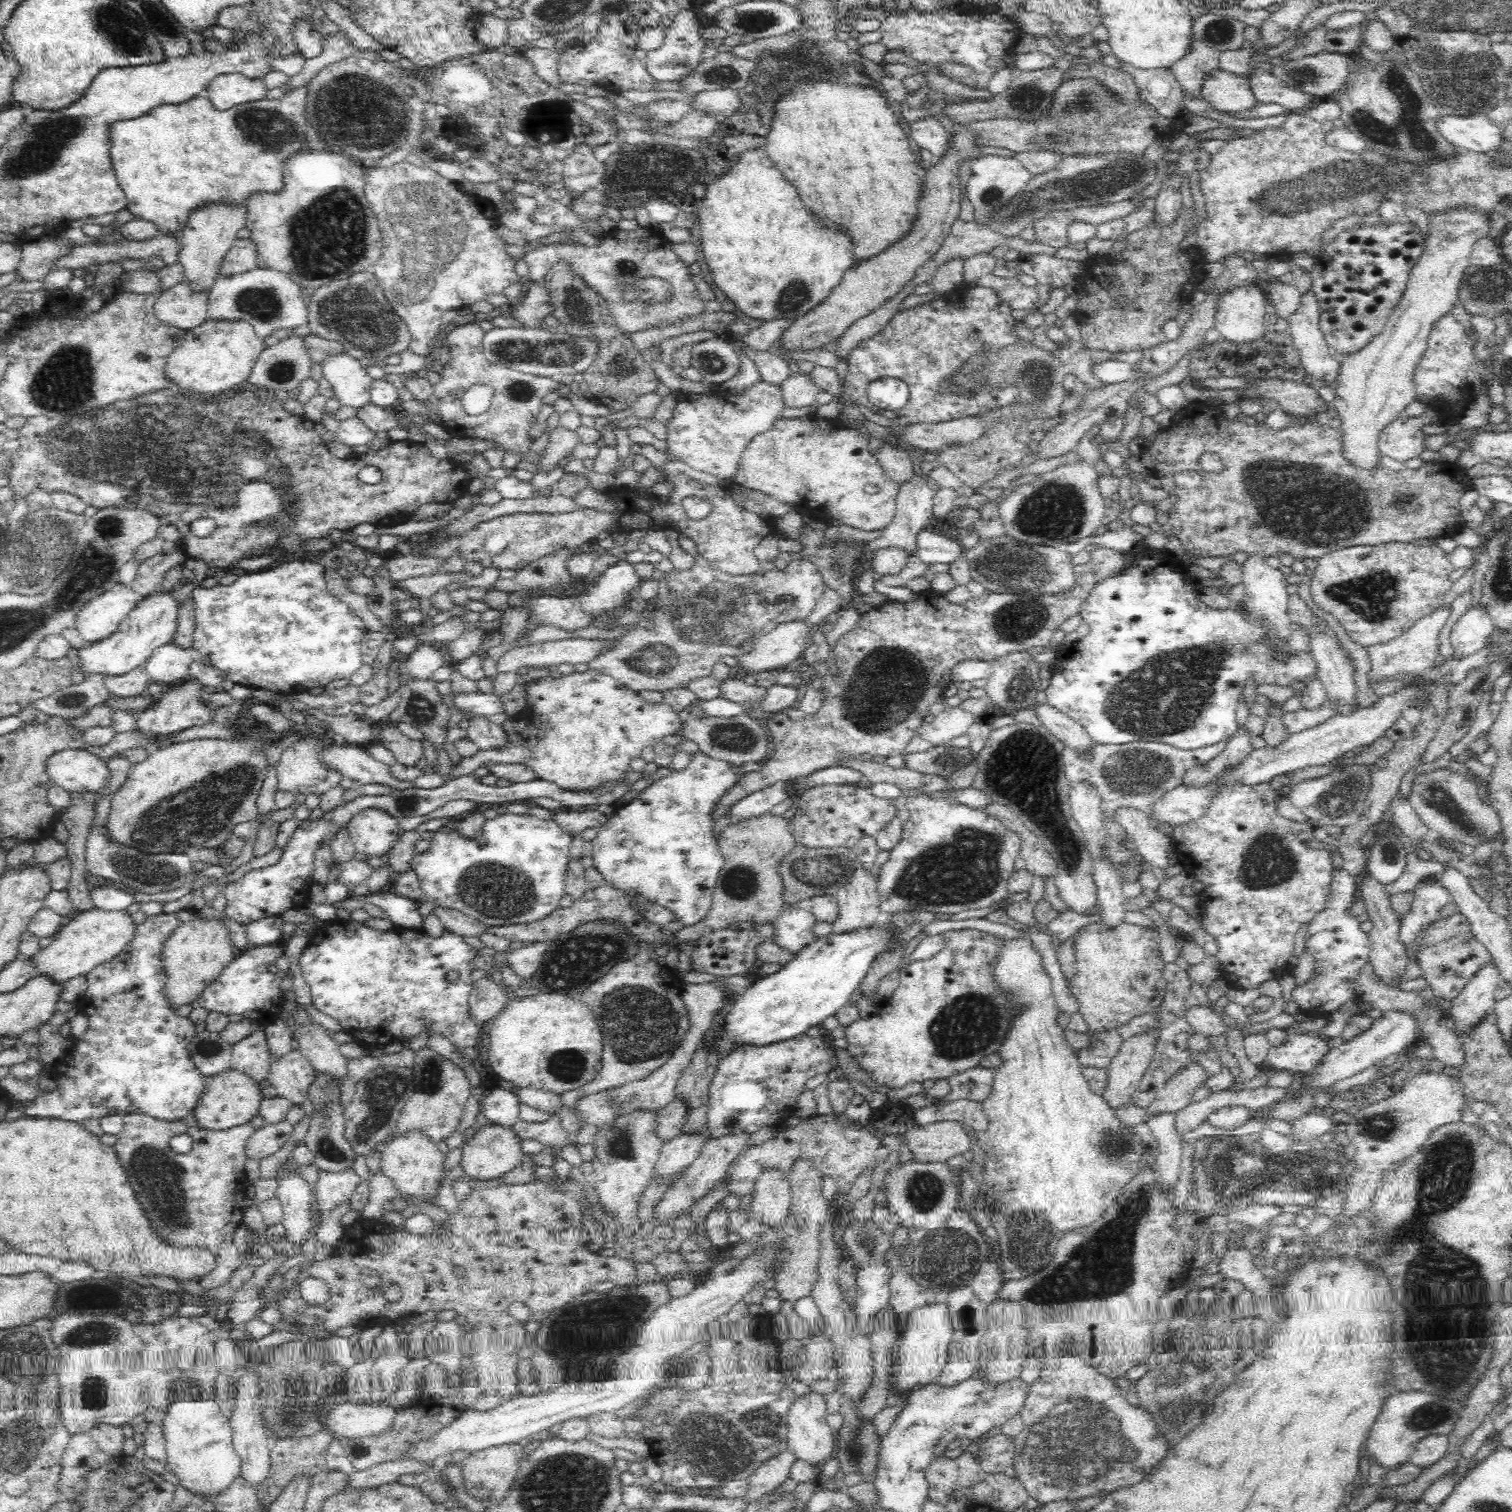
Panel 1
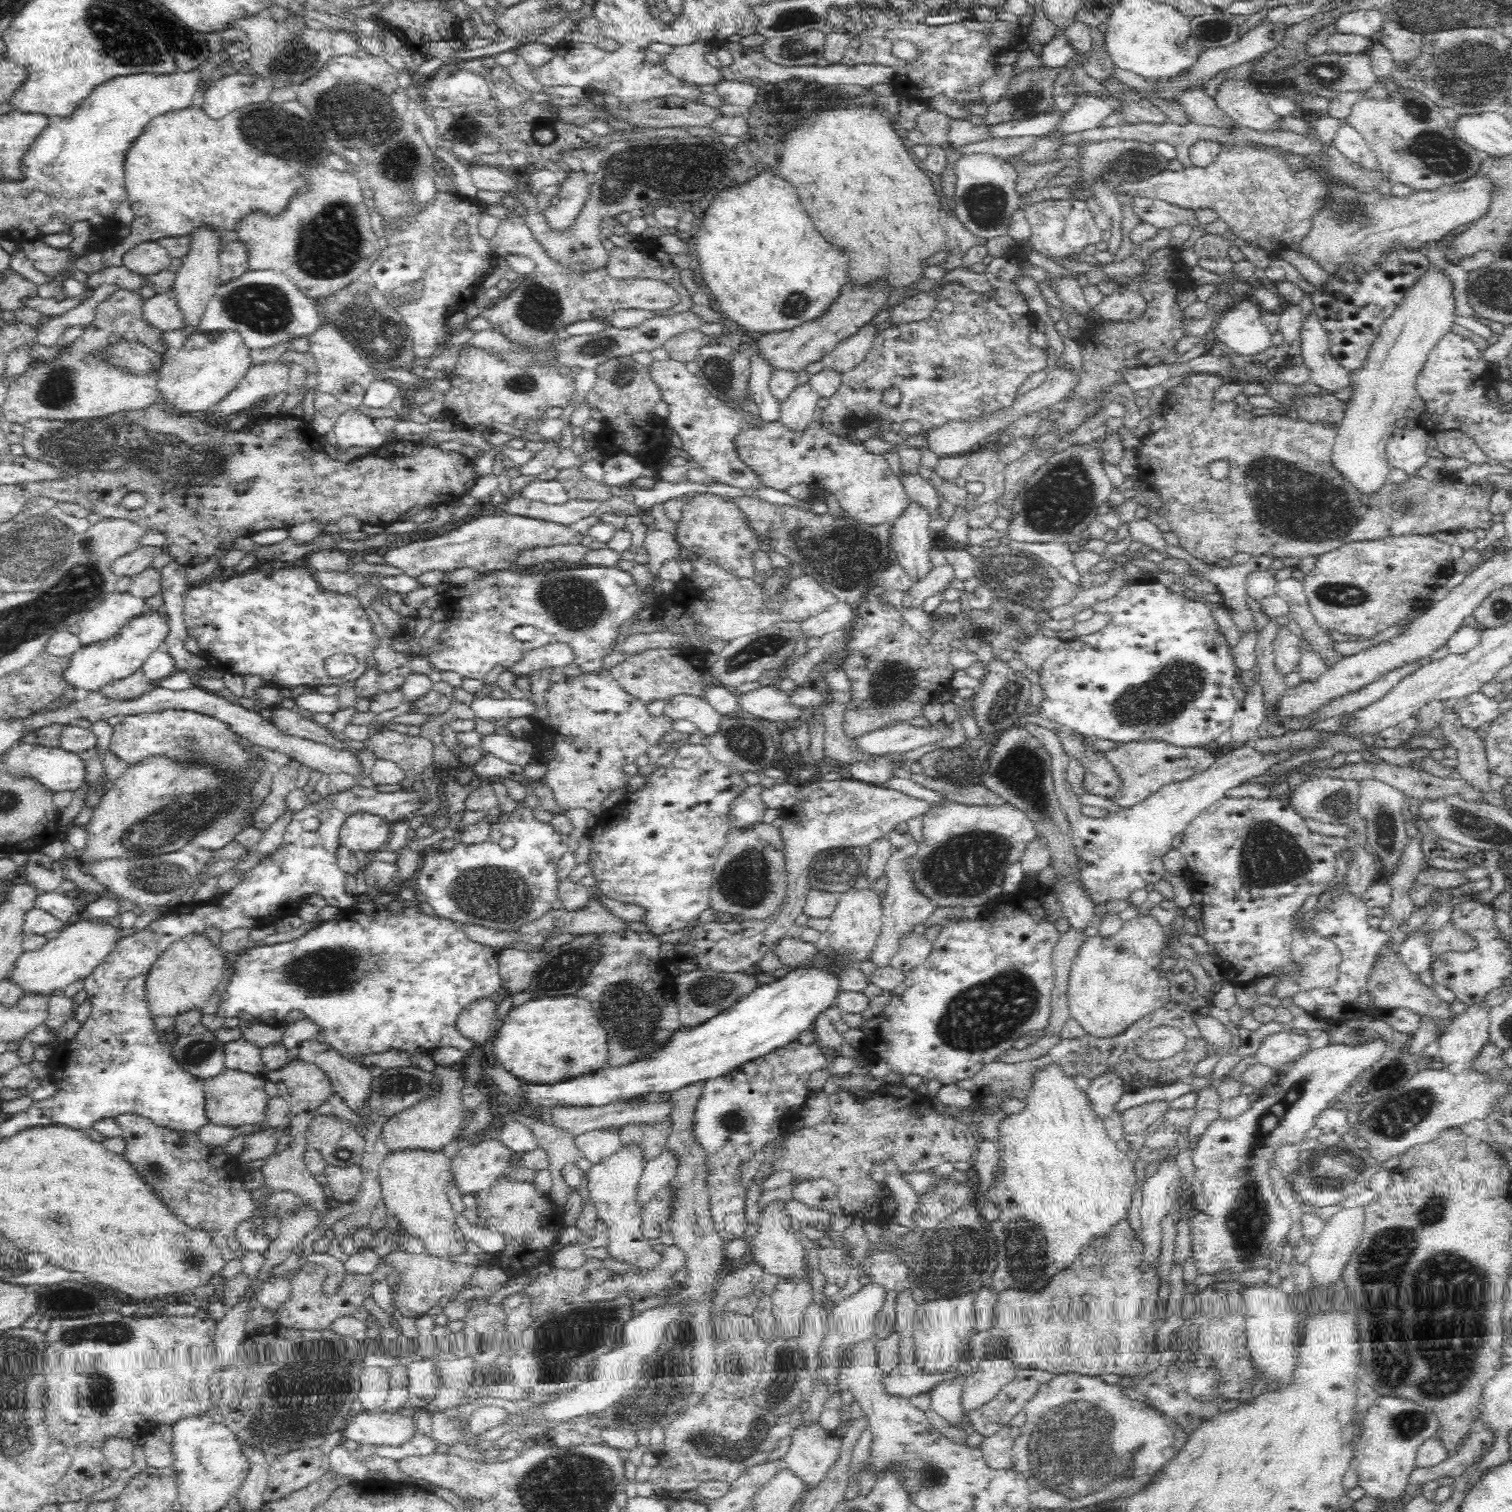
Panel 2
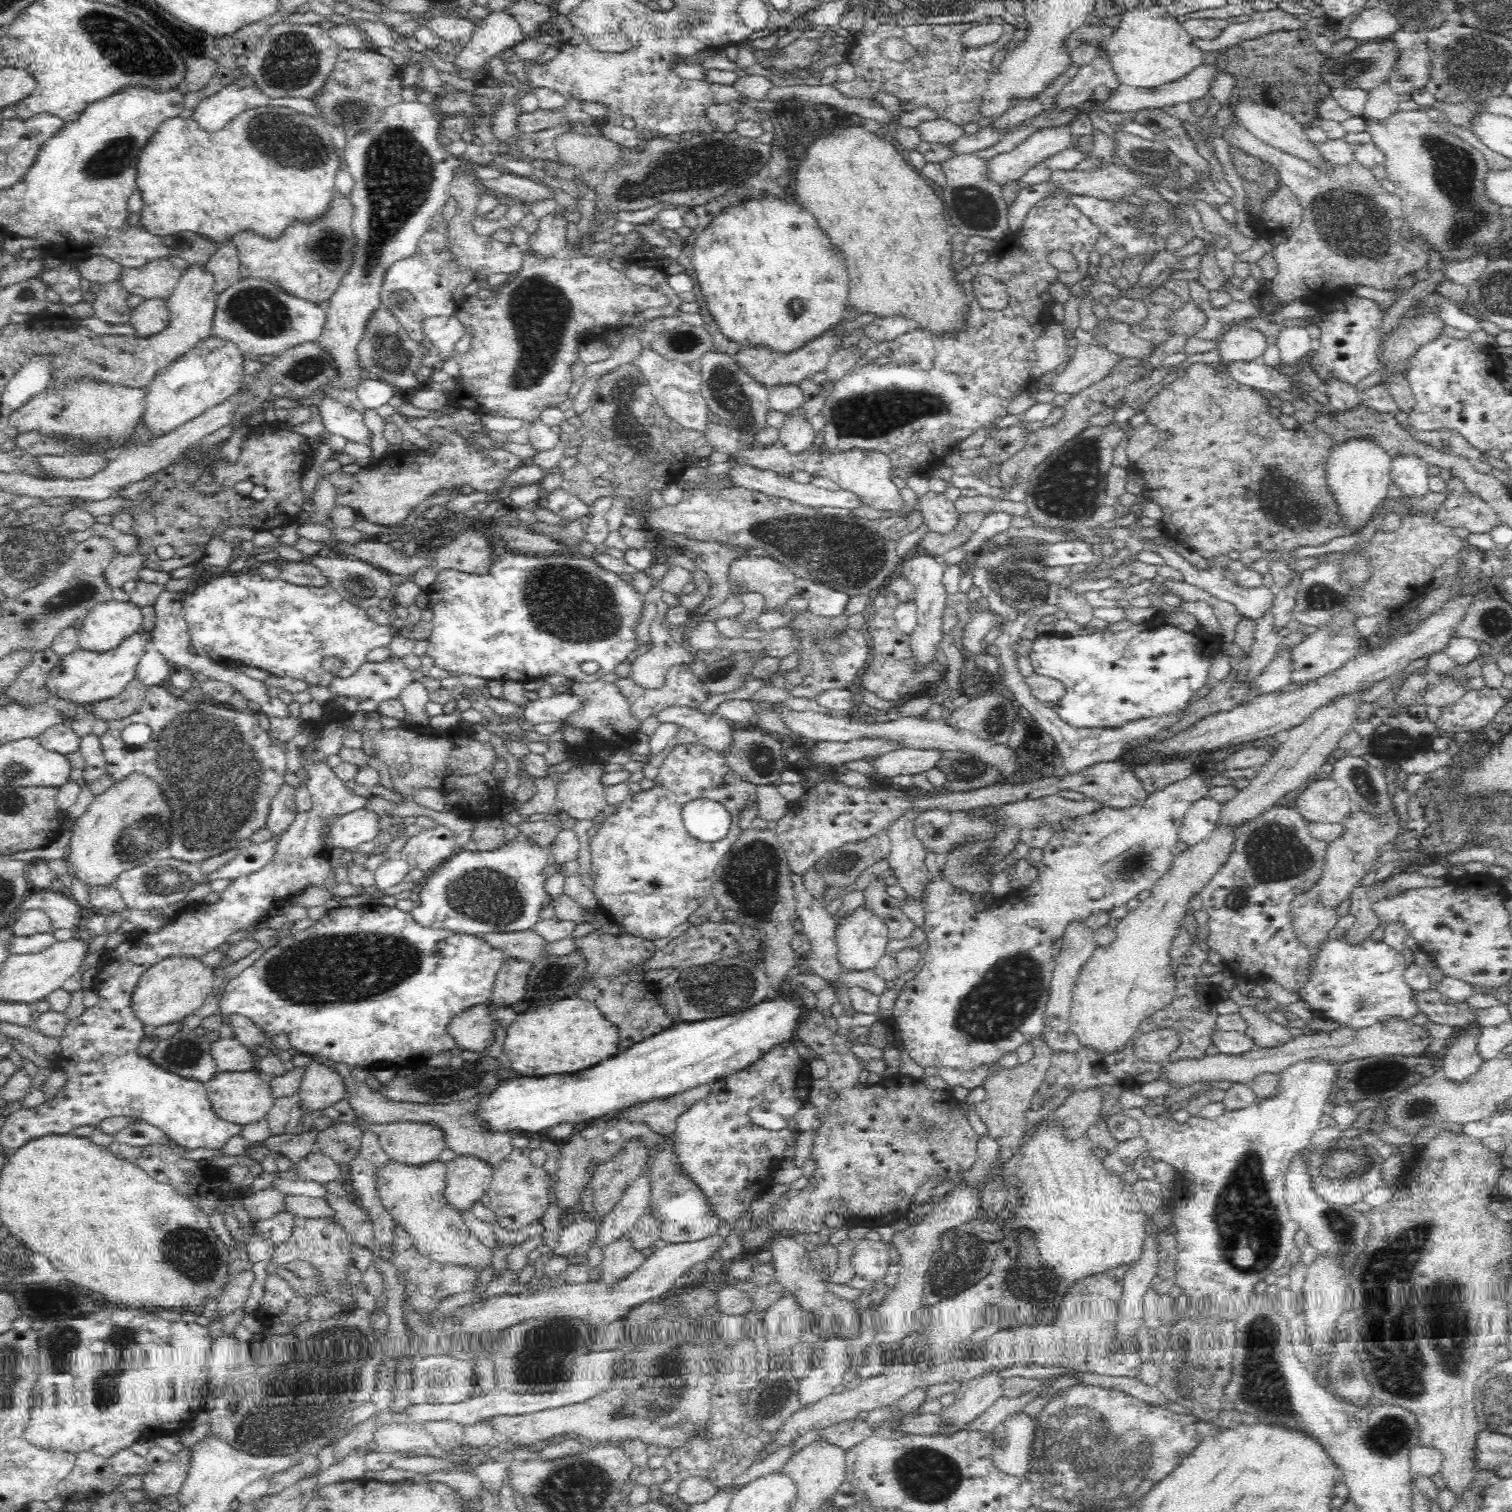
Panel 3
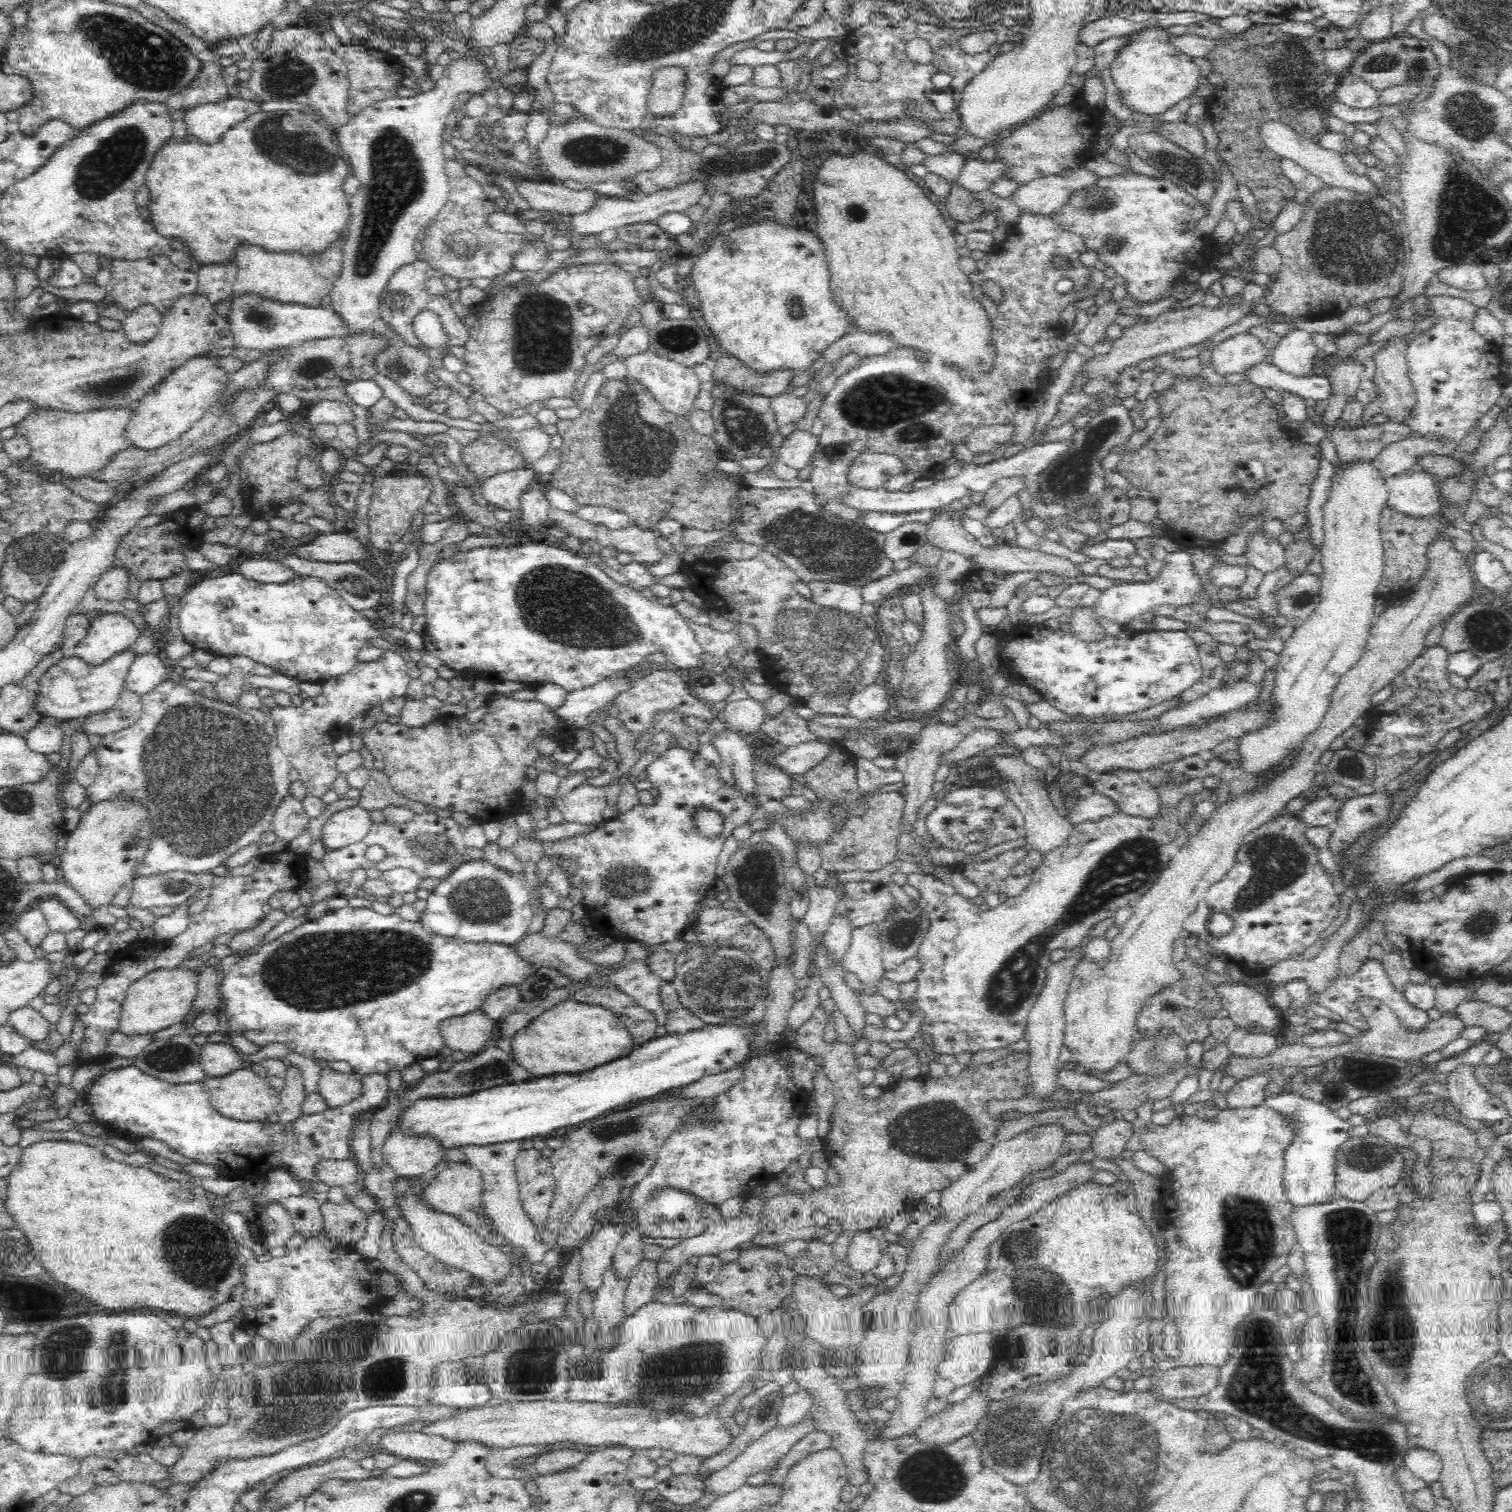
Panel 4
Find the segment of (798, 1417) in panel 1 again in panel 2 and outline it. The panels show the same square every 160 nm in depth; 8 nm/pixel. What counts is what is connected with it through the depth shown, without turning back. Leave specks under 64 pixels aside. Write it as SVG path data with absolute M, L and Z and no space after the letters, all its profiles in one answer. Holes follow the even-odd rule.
M818 1423L796 1426L788 1452L783 1456L786 1468L805 1486L806 1492L817 1488L841 1456L842 1440Z

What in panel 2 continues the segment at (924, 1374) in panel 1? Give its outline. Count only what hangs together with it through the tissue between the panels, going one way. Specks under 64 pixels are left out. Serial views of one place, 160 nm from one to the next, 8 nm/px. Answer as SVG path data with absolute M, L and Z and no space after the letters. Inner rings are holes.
M979 1291L954 1298L925 1301L916 1311L912 1340L913 1352L918 1365L928 1368L928 1372L945 1371L958 1364L963 1351L961 1347L975 1329L973 1326L973 1307Z

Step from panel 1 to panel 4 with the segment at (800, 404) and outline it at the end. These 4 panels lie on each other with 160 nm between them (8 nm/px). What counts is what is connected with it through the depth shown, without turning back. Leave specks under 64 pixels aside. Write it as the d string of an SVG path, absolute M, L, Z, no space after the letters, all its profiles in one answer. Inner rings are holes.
M794 429L781 445L778 452L779 462L792 470L802 470L811 464L817 446L816 436L809 431Z

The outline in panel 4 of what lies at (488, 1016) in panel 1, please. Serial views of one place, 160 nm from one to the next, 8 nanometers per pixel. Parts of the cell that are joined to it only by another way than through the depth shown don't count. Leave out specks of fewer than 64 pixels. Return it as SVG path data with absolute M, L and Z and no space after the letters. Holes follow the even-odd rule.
M479 1010L441 1020L439 1031L445 1046L453 1051L474 1053L486 1048L494 1036L496 1023Z

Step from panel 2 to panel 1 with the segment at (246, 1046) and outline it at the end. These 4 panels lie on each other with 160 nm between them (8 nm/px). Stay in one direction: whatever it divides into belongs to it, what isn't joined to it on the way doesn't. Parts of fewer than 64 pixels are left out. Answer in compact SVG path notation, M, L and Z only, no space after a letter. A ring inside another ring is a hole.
M264 1029L252 1032L250 1036L231 1045L230 1068L244 1072L253 1080L264 1084L269 1078L272 1064L267 1048Z

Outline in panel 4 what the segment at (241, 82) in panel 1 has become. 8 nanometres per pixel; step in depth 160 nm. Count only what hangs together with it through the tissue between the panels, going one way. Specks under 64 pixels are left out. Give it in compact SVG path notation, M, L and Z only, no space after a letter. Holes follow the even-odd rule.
M231 95L230 98L226 98L222 102L202 104L202 106L192 108L186 112L183 120L189 136L193 136L200 144L212 145L216 144L222 138L222 134L236 126L238 122L242 122L260 111L260 103Z

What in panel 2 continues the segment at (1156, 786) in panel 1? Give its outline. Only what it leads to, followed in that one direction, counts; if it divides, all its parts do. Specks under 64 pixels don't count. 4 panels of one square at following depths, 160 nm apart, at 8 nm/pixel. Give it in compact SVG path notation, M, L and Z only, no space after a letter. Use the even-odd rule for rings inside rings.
M1156 740L1120 743L1104 754L1122 778L1122 795L1119 795L1115 802L1124 808L1138 804L1168 784L1183 782L1190 776L1204 772L1215 761L1215 752L1206 750L1202 746L1179 747L1166 741Z

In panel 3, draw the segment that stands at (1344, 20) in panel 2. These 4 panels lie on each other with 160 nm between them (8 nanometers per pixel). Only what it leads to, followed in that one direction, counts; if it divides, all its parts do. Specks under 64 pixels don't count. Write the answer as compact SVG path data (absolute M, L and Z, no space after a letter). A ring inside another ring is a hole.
M1380 7L1363 10L1352 18L1349 38L1358 42L1366 42L1377 39L1388 39L1394 32L1400 29L1394 12Z

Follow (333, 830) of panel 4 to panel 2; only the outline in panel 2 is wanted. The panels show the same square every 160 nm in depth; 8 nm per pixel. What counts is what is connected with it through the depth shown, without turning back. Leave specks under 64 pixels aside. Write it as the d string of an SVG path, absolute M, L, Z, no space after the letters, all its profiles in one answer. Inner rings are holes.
M355 813L340 826L339 843L352 852L375 853L386 848L391 830L392 824L380 816Z

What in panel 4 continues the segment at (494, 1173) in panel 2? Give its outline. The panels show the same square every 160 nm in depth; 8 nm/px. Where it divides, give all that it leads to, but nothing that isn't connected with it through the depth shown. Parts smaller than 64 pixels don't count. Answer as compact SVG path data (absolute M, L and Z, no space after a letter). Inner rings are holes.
M453 1162L448 1165L448 1168L436 1174L430 1182L426 1183L419 1190L417 1197L432 1212L456 1216L475 1229L483 1224L481 1215L478 1213L482 1206L482 1187L481 1174L475 1168L466 1162Z

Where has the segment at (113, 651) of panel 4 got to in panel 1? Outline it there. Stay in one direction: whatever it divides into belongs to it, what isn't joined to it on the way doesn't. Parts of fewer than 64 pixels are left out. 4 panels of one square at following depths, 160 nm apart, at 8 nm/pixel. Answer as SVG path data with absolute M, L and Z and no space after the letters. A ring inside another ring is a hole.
M118 583L98 599L93 599L77 614L75 628L88 643L100 642L114 634L120 622L144 600L130 584Z

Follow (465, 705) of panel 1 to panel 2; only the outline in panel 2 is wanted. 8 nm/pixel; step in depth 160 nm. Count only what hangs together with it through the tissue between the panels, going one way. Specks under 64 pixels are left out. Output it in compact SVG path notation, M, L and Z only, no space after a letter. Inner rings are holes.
M486 696L483 698L473 699L468 703L469 708L475 712L476 718L484 718L484 720L496 720L511 718L530 718L534 719L538 712L538 705L532 701L530 697L523 697L522 699L512 699L507 696L504 699L493 699Z

